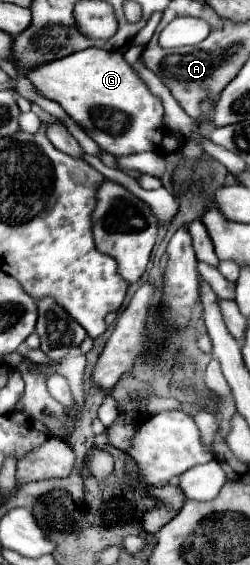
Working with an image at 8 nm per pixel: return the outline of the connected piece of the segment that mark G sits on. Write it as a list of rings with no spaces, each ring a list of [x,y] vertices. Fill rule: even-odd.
[[[87,48],[65,56],[49,66],[31,70],[29,80],[41,96],[55,100],[61,108],[113,156],[157,152],[165,138],[163,100],[147,88],[139,74],[125,62],[123,54],[101,48]]]

